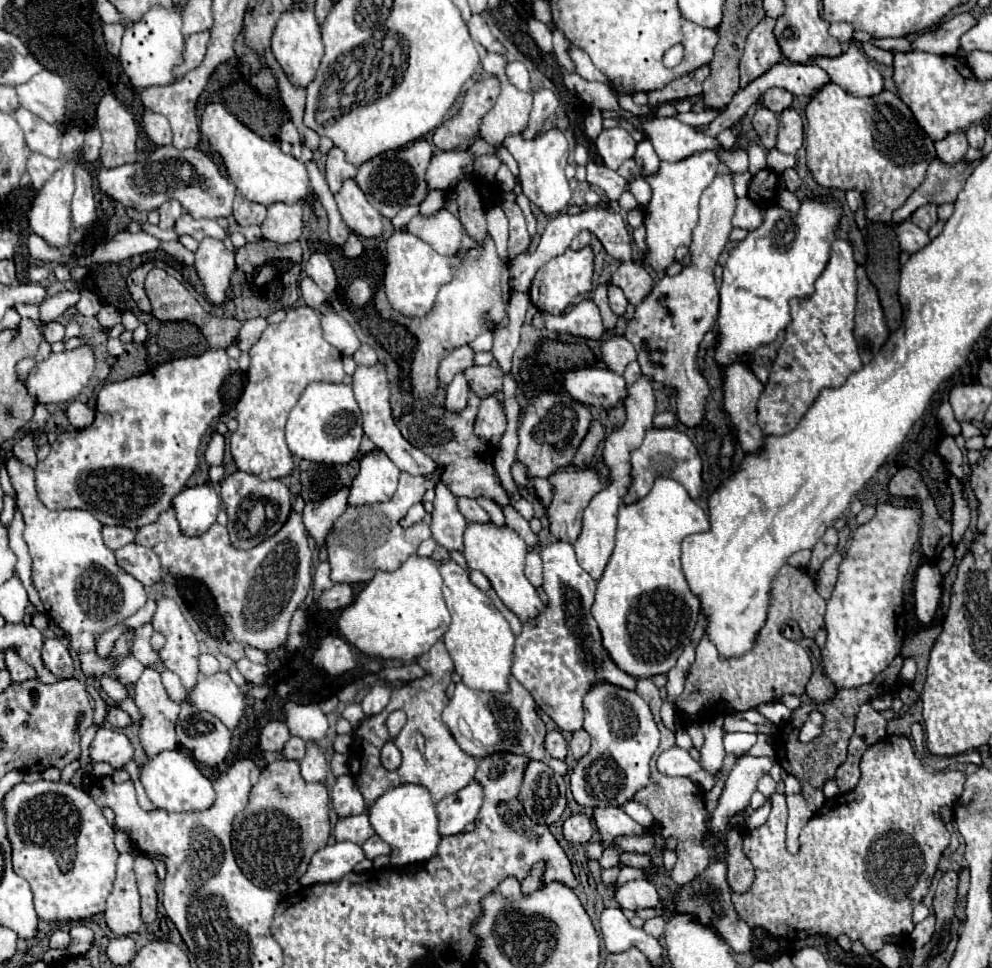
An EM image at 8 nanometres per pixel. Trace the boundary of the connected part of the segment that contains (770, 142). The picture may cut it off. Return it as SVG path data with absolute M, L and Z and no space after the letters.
M761 106L753 116L753 128L759 134L763 148L767 150L775 148L775 140L777 140L777 114L775 112Z

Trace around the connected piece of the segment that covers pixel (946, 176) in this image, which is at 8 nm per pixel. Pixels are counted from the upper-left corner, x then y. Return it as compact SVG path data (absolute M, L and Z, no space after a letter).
M939 160L931 162L923 184L911 194L911 198L905 202L903 208L895 210L893 222L907 220L917 208L921 208L925 204L953 202L957 198L959 190L963 188L963 182L967 180L967 174L971 174L973 168L975 168L975 162L973 164L957 162L955 166L943 166L943 162L939 162Z

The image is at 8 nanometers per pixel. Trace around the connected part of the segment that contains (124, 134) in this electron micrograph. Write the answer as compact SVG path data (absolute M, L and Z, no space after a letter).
M99 104L97 126L103 134L101 162L105 168L123 166L135 160L137 124L123 104Z

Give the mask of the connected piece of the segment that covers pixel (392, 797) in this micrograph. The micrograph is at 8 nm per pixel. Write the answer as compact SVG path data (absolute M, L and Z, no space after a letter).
M403 784L369 806L371 826L379 834L379 838L391 846L391 864L393 866L409 866L409 864L423 864L429 862L437 854L437 846L443 840L439 834L439 816L435 810L435 802L425 786L417 784Z

